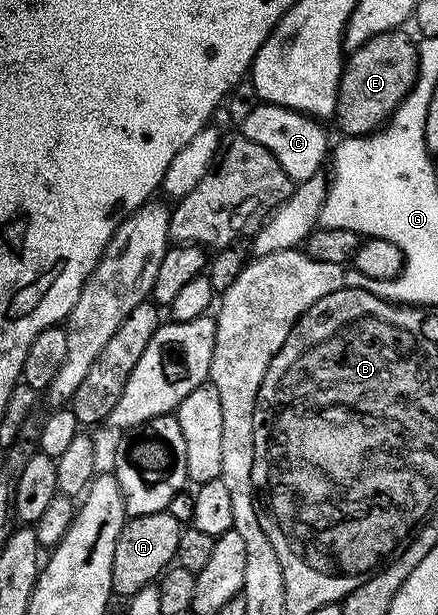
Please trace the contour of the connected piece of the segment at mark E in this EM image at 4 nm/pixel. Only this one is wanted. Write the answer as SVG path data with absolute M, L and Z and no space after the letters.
M403 28L383 32L346 55L334 116L334 121L339 122L340 135L362 138L374 134L415 87L419 75L419 48L416 39L411 39L407 32Z

